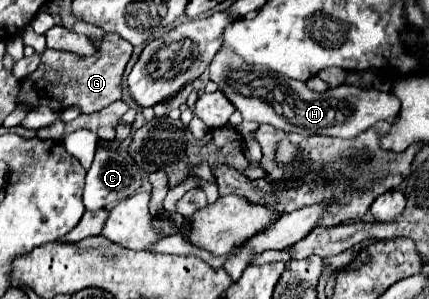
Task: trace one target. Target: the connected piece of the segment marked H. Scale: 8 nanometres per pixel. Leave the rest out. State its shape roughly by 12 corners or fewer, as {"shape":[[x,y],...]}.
{"shape":[[209,65],[243,119],[285,133],[351,139],[399,115],[391,93]]}

